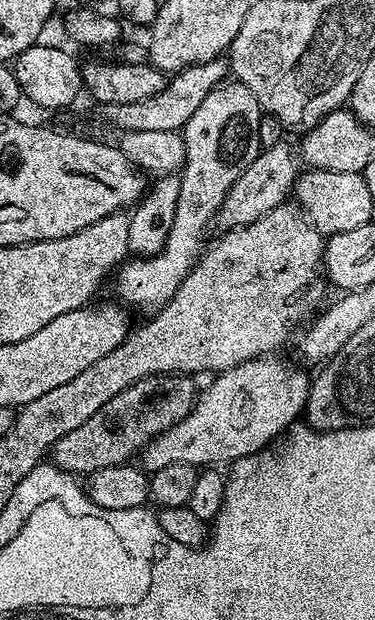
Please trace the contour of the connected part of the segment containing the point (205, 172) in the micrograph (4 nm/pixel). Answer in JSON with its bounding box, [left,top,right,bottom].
[115,79,262,311]

